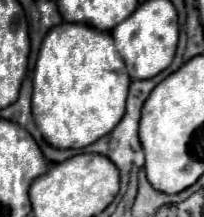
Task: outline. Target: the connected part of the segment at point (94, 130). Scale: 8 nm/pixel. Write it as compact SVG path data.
M62 22L48 32L38 54L32 94L34 122L52 148L90 146L122 120L130 82L110 32Z

